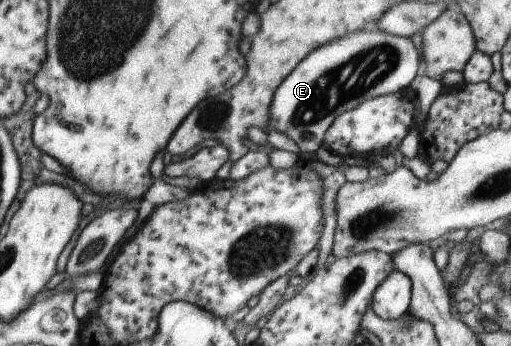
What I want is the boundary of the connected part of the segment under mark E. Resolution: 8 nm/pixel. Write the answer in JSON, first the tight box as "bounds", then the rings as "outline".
{"bounds":[269,26,419,153],"outline":[[[368,26],[312,51],[282,81],[269,108],[269,126],[290,137],[300,150],[316,153],[323,147],[325,132],[337,116],[362,104],[362,101],[410,88],[419,70],[419,55],[413,39],[391,35],[375,26]]]}

